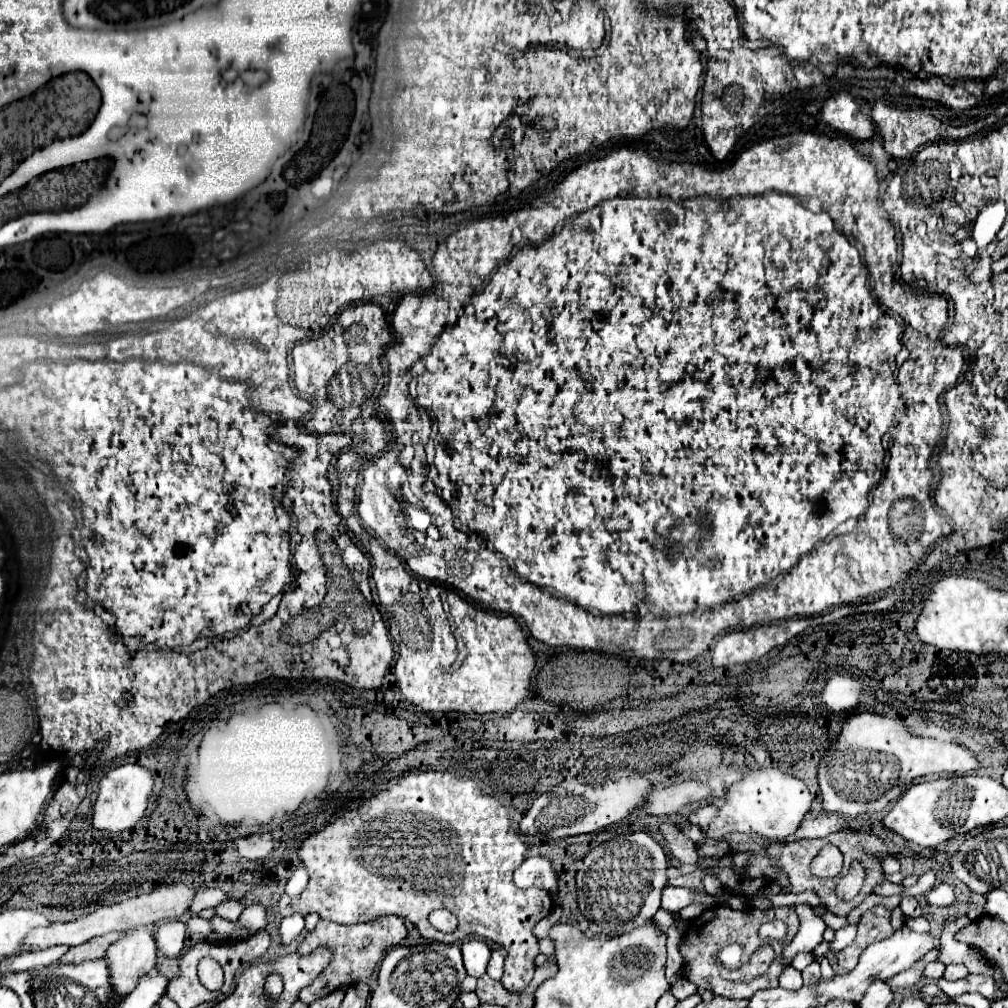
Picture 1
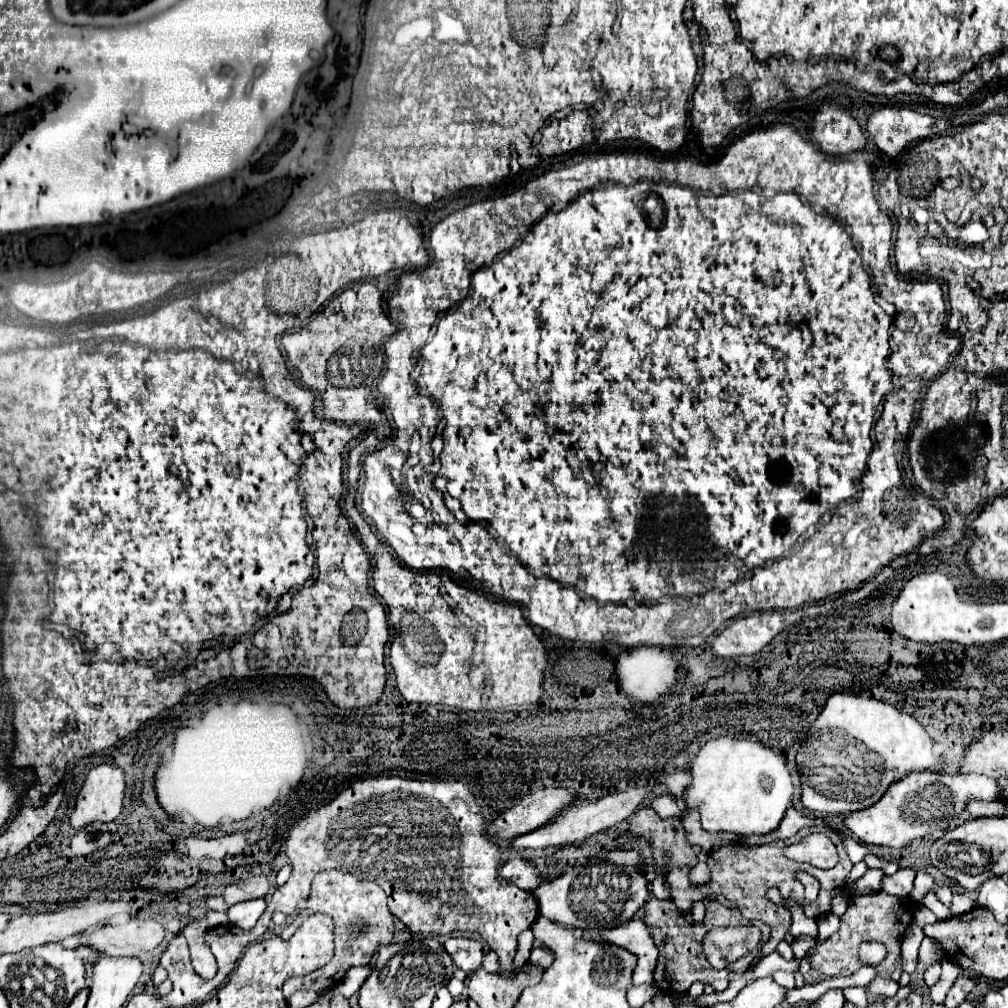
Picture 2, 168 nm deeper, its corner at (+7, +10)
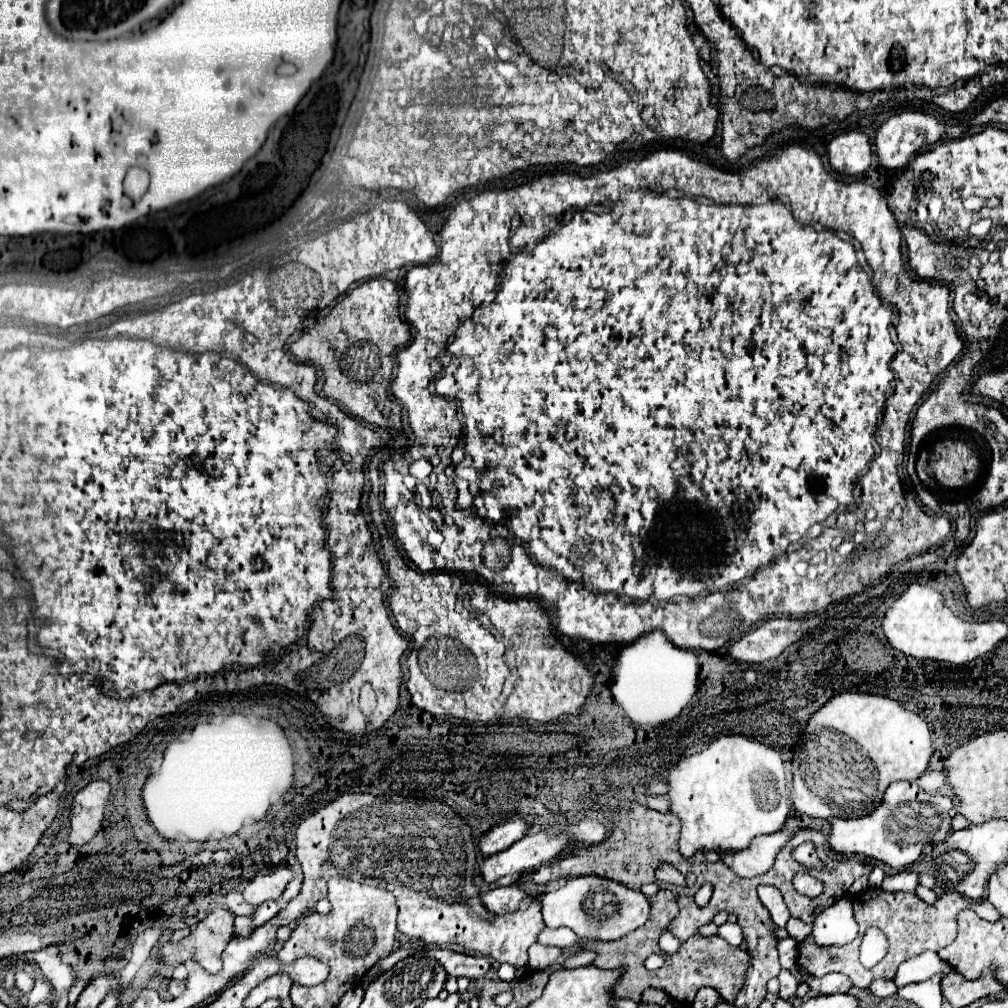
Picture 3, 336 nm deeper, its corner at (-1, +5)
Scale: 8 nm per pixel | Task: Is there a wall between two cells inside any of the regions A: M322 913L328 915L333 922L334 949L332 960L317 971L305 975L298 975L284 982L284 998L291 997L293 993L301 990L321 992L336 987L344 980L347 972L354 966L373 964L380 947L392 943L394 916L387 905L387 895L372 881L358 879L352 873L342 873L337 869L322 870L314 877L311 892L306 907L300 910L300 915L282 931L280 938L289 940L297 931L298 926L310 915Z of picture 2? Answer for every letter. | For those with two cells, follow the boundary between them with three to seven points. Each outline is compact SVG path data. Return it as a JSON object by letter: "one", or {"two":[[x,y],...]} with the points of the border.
{"A":"one"}

